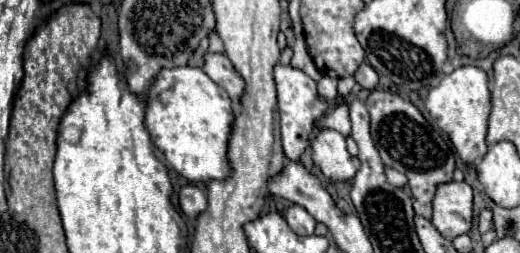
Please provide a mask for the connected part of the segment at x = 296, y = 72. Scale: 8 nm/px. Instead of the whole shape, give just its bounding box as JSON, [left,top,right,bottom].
[274,65,328,161]

